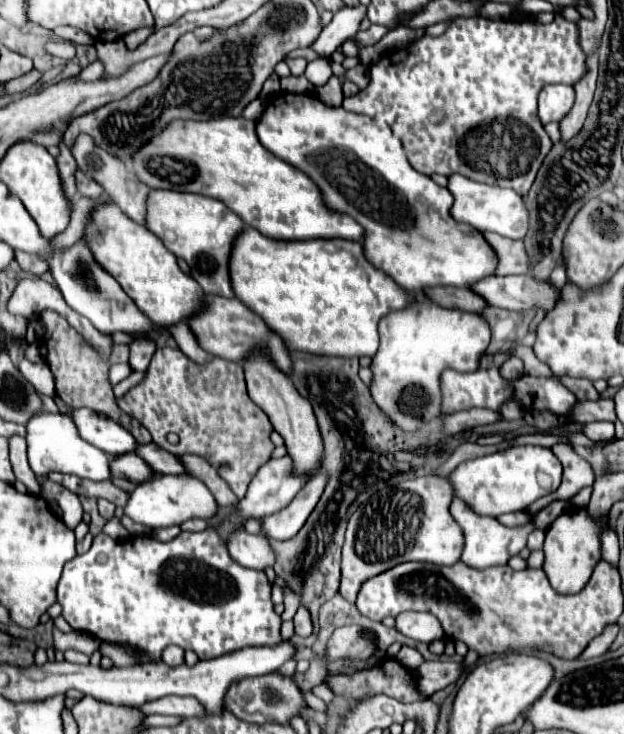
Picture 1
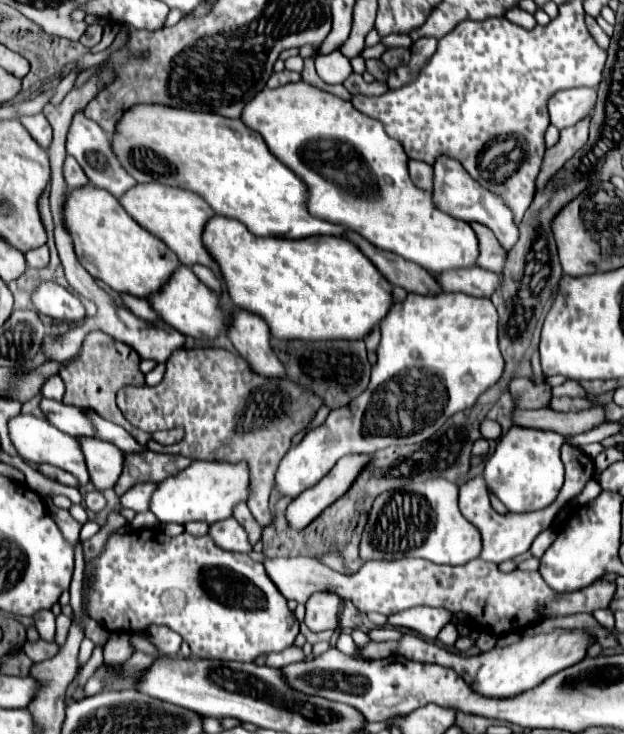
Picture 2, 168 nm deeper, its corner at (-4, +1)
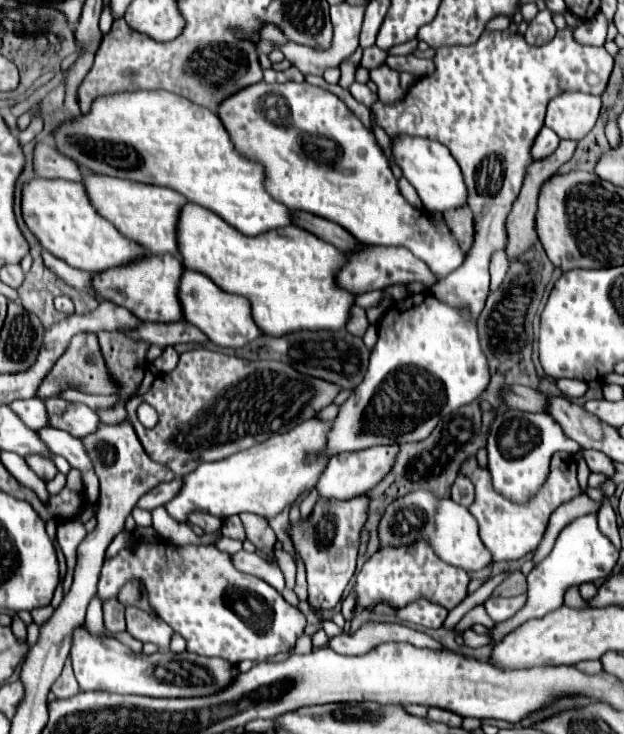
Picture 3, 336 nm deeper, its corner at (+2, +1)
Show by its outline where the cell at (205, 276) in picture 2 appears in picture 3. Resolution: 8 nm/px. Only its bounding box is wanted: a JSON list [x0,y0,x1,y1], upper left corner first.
[180,269,260,349]

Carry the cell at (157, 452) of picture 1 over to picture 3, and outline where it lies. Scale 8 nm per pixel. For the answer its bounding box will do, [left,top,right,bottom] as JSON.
[46,397,100,437]

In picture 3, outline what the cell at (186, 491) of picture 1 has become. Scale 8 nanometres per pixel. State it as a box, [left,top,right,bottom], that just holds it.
[164,419,328,523]

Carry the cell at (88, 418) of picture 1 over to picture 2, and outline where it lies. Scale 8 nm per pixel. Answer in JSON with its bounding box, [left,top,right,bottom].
[40,397,94,437]

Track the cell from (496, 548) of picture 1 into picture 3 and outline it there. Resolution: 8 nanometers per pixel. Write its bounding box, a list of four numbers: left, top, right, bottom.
[460,453,580,561]

